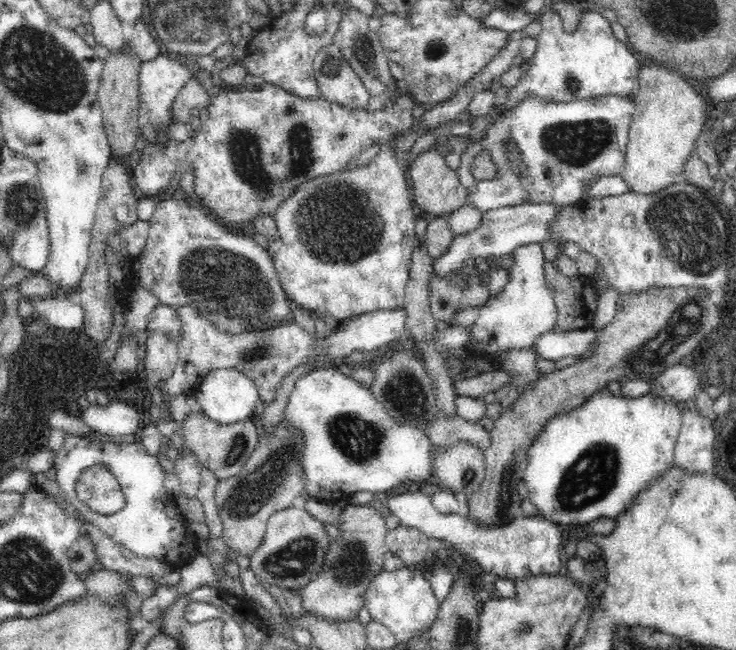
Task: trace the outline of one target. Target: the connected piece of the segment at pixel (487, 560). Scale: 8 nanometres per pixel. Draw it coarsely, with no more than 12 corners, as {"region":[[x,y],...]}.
{"region":[[422,492],[388,510],[446,540],[483,572],[515,582],[560,574],[563,526],[543,514],[504,526],[443,515]]}

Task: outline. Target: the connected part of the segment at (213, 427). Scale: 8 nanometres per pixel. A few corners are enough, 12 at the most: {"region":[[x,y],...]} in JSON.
{"region":[[190,414],[182,435],[219,480],[258,446],[257,420],[222,424]]}

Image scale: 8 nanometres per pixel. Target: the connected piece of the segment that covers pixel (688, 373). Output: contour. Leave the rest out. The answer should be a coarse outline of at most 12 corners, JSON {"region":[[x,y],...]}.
{"region":[[681,363],[655,380],[675,403],[705,388],[700,373]]}

